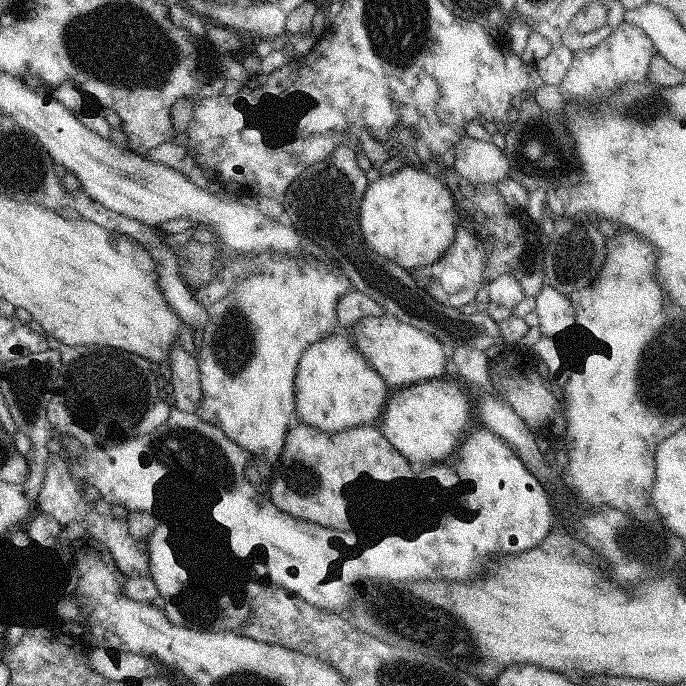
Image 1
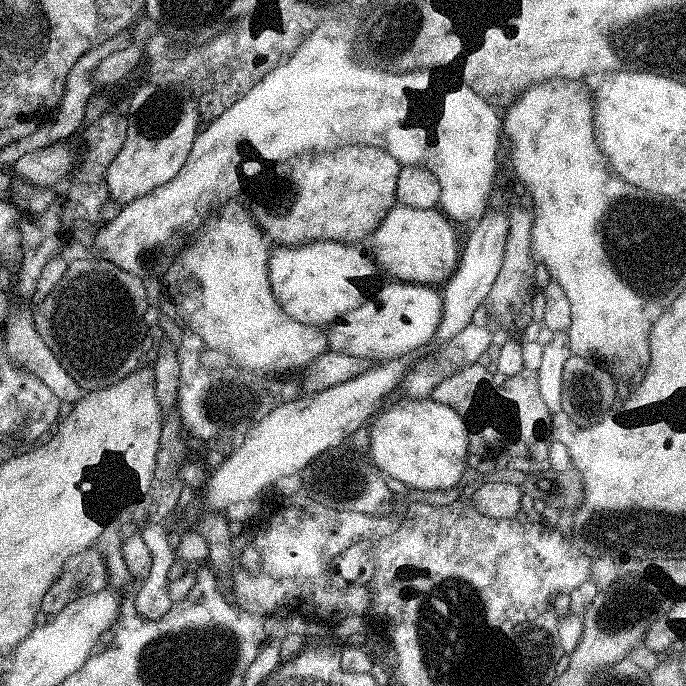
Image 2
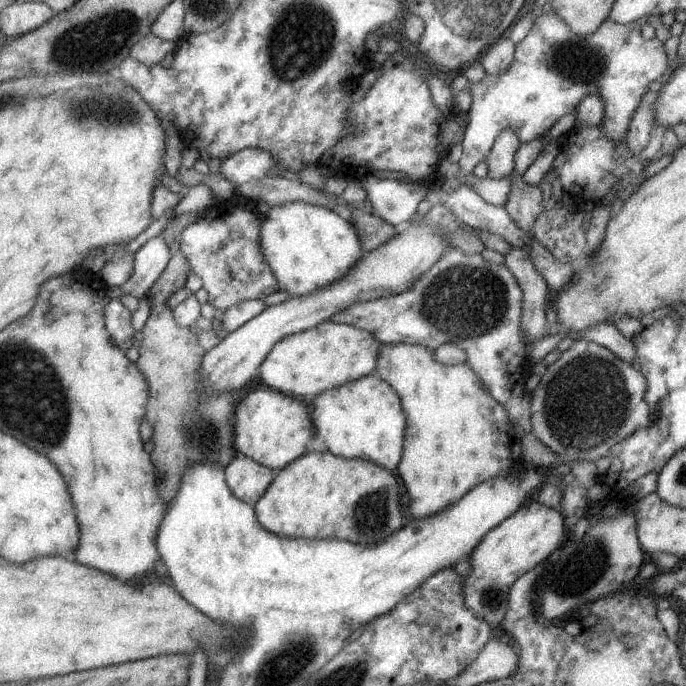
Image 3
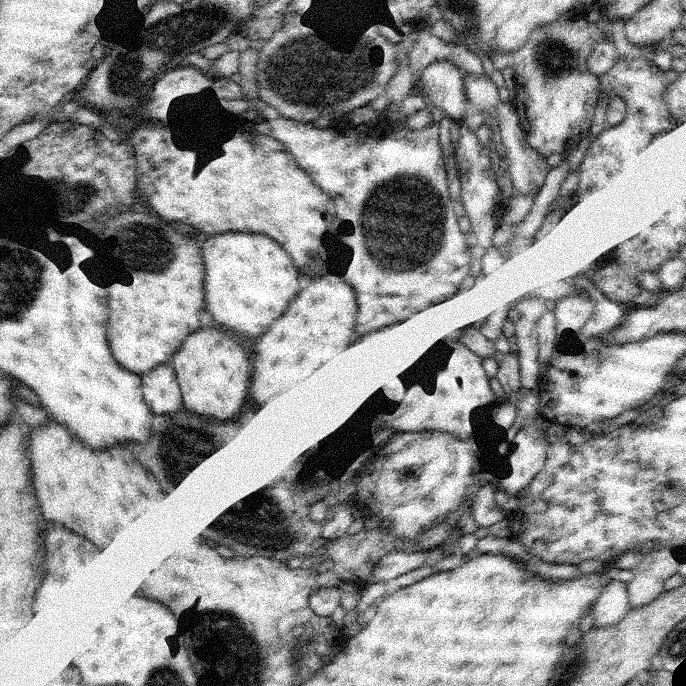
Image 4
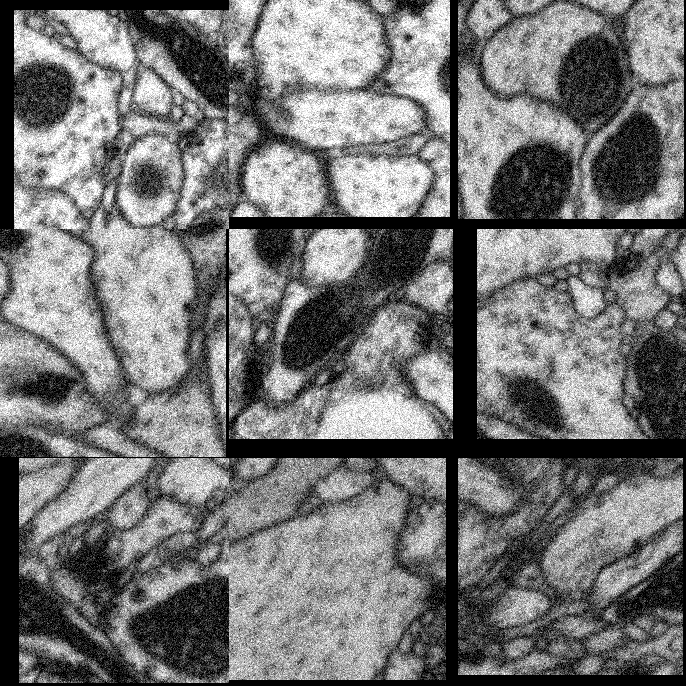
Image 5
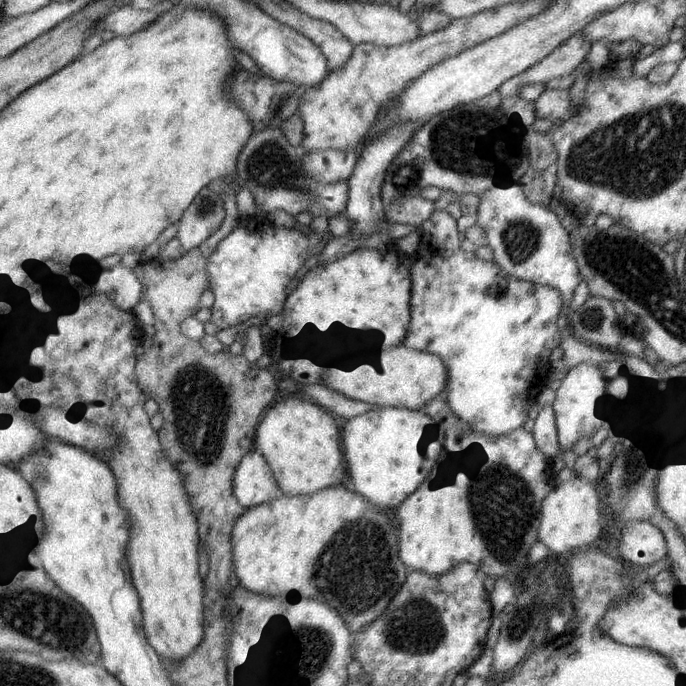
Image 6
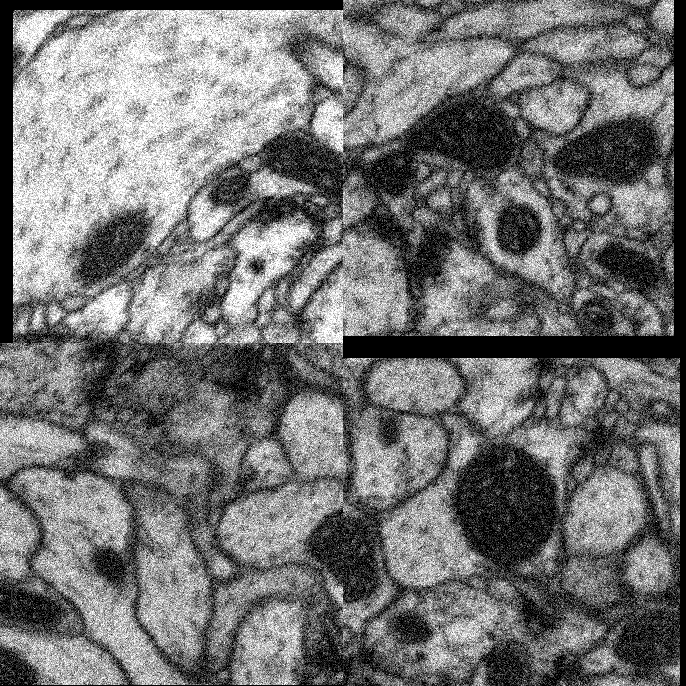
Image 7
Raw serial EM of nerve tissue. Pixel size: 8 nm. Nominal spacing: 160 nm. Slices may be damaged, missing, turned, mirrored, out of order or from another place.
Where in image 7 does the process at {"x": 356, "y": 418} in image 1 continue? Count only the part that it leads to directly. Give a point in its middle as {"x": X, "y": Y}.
{"x": 393, "y": 455}

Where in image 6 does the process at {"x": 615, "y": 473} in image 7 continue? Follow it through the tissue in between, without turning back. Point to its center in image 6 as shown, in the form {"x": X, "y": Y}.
{"x": 570, "y": 515}

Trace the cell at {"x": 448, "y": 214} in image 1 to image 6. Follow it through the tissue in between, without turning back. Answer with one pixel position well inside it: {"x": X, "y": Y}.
{"x": 360, "y": 304}

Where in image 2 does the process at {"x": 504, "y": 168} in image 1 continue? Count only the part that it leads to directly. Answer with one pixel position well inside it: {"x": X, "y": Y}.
{"x": 503, "y": 500}

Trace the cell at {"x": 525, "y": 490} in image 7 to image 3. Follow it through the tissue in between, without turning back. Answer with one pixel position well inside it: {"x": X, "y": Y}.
{"x": 456, "y": 435}

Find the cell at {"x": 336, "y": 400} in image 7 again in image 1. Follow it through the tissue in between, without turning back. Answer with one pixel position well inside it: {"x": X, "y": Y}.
{"x": 423, "y": 421}

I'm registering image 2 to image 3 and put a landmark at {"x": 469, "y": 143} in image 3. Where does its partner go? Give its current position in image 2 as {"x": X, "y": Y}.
{"x": 262, "y": 565}

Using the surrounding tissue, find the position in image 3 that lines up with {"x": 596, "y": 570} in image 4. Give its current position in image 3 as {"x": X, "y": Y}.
{"x": 183, "y": 50}

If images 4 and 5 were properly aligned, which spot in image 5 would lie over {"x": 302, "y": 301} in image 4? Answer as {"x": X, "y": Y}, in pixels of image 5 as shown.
{"x": 365, "y": 134}

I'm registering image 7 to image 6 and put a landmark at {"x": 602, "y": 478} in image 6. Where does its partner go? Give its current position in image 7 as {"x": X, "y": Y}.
{"x": 618, "y": 469}

